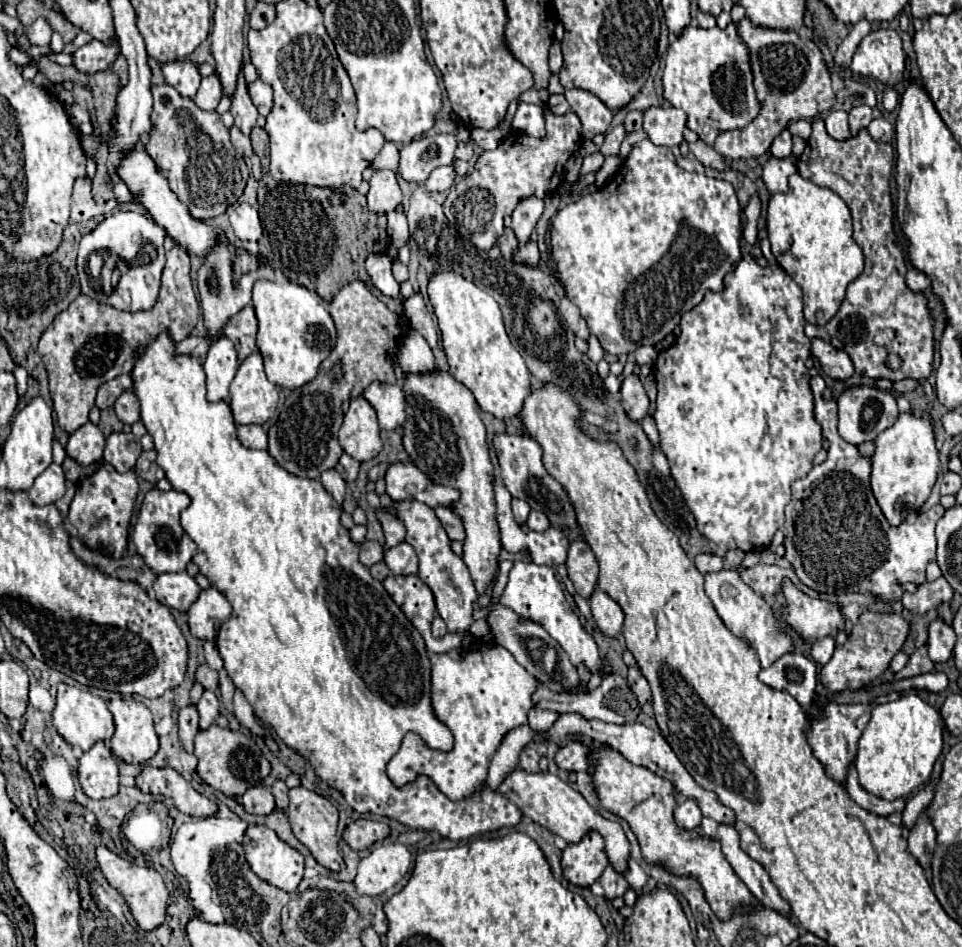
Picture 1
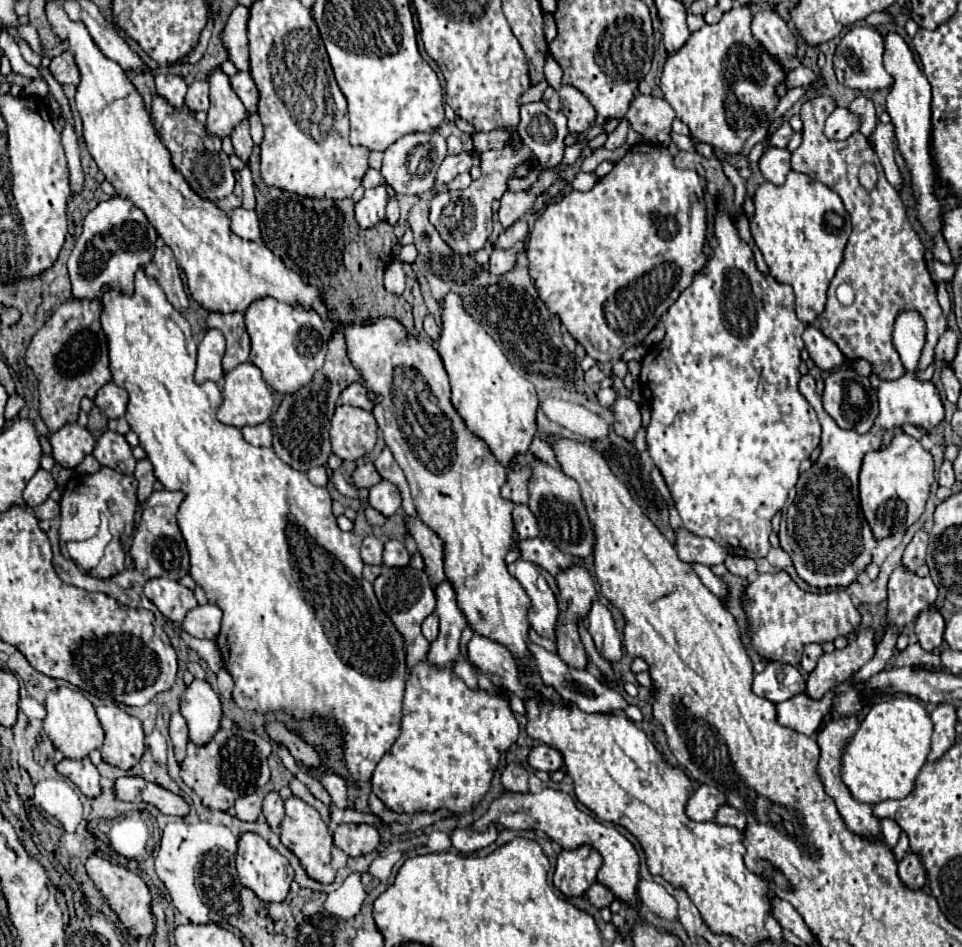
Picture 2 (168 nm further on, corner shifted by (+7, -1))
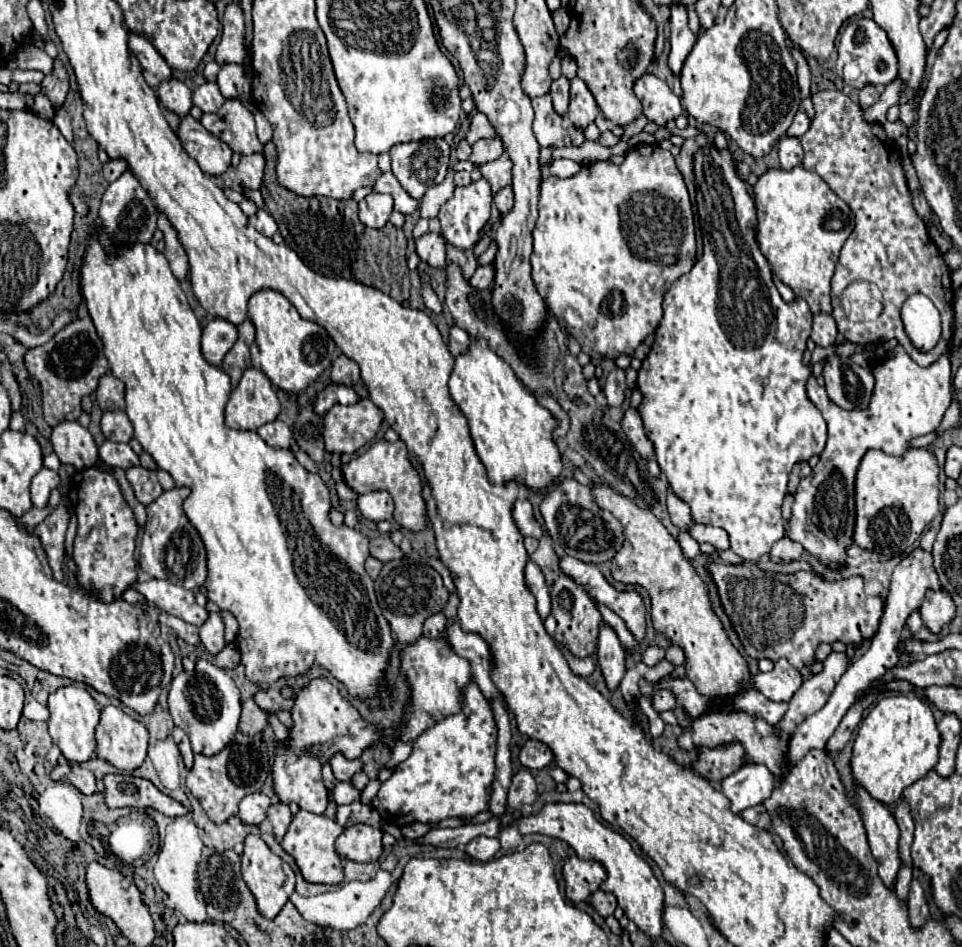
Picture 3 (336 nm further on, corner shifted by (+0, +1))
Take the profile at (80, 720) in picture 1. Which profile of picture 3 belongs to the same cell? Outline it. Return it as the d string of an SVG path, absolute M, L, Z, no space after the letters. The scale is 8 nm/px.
M70 685L70 687L62 687L62 689L54 691L48 697L48 709L50 709L50 719L48 719L50 737L60 747L62 755L70 763L88 761L96 751L94 729L96 729L98 719L100 719L100 705L92 699L92 695L84 687Z

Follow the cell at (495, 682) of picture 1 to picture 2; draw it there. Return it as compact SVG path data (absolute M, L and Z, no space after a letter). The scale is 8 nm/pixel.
M421 661L413 667L407 679L401 735L373 771L373 793L383 801L387 809L395 813L435 813L437 809L447 809L449 817L467 815L489 791L499 755L509 749L511 743L515 743L517 735L519 725L509 707L509 701L503 697L503 689L499 689L495 695L489 695L483 689L471 691L453 673L451 667L437 669L431 663Z

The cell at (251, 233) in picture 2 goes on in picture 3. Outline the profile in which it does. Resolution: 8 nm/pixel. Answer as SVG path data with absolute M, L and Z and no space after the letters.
M258 209L258 213L250 217L250 225L252 225L258 233L262 233L262 235L266 235L266 237L272 237L272 235L276 233L276 229L278 229L276 221L268 215L266 209Z

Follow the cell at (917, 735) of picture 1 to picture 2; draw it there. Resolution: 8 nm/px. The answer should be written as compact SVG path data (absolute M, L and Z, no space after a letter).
M887 697L873 703L843 755L843 781L859 803L903 799L913 787L931 751L933 723L923 705L911 697Z

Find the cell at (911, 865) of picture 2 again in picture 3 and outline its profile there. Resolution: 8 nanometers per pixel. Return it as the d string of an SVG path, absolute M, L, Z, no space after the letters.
M912 879L912 883L910 883L908 909L910 909L910 923L912 923L912 927L920 927L930 917L926 893L924 893L924 889L922 889L918 879Z

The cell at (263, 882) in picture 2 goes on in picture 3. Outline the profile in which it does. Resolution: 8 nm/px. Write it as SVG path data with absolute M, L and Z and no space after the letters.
M260 835L246 837L244 853L242 853L242 877L248 889L254 893L260 913L268 919L274 919L274 915L278 915L278 911L284 907L284 903L290 899L294 891L294 881L288 881L288 873L290 871L286 869L284 861L276 853L270 851L270 847L264 843Z

